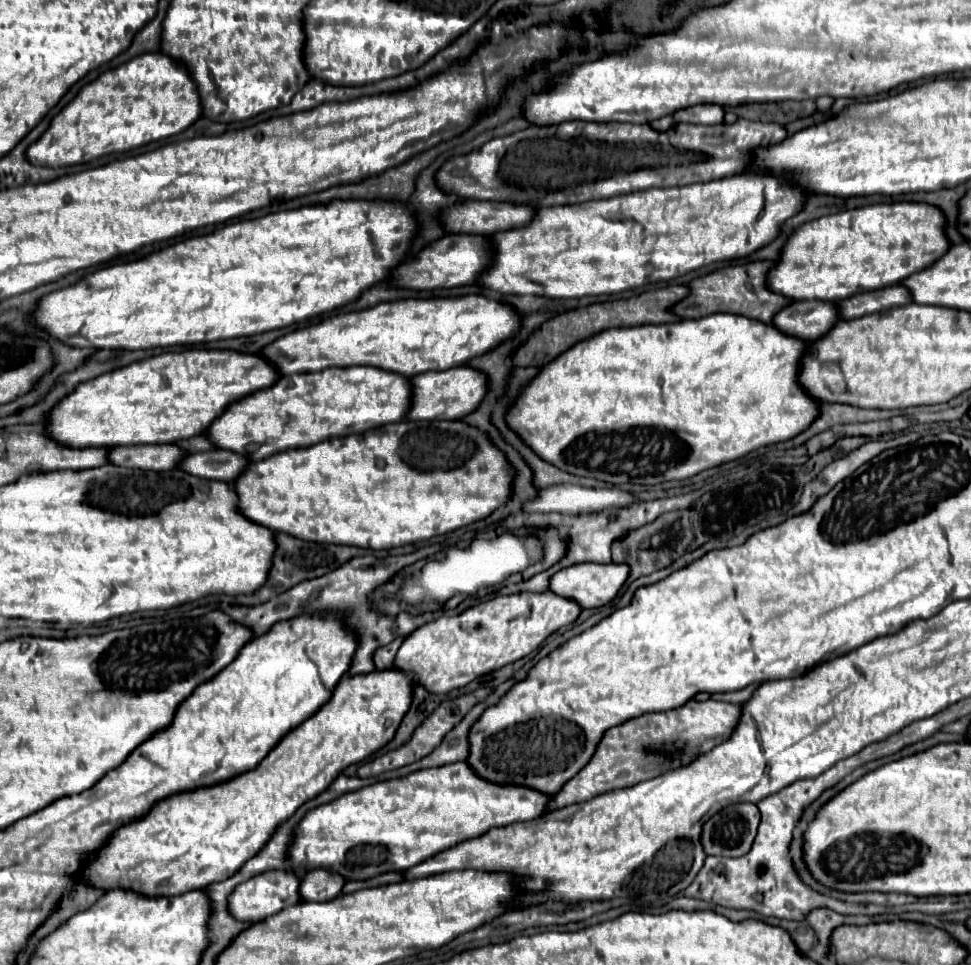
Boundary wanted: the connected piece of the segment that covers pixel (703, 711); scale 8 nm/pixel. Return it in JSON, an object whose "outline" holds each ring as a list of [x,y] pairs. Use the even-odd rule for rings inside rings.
{"outline":[[[690,700],[672,710],[630,718],[610,728],[602,736],[592,760],[572,780],[568,780],[558,794],[554,794],[554,800],[550,802],[548,810],[564,808],[576,802],[586,802],[602,792],[638,784],[670,768],[688,764],[694,756],[708,752],[710,748],[726,740],[726,736],[730,736],[730,732],[734,730],[736,722],[738,722],[738,704],[726,704],[716,700],[704,700],[704,702]],[[646,766],[658,766],[658,768],[646,768]]]}

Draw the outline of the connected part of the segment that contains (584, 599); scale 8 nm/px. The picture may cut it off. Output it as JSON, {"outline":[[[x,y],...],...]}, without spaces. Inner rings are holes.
{"outline":[[[574,564],[554,574],[548,590],[574,600],[580,608],[598,608],[618,594],[628,572],[624,564]]]}

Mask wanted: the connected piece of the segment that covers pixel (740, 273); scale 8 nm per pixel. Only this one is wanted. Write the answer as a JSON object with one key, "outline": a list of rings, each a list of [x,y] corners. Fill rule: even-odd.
{"outline":[[[760,260],[760,262],[750,262],[742,266],[728,266],[720,268],[716,272],[710,272],[702,278],[696,278],[690,282],[690,296],[684,298],[680,304],[674,306],[674,312],[682,318],[702,318],[706,314],[716,314],[716,312],[738,312],[756,320],[762,320],[770,324],[774,316],[788,306],[792,300],[776,294],[768,288],[768,272],[776,266],[772,260]]]}

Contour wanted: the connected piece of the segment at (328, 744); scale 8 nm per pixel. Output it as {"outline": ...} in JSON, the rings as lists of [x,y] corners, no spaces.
{"outline":[[[374,670],[366,676],[342,678],[332,698],[314,716],[286,734],[276,744],[276,748],[268,752],[262,764],[258,764],[258,768],[244,772],[242,776],[236,776],[226,784],[216,784],[198,792],[182,792],[182,796],[170,796],[170,800],[162,800],[162,804],[158,804],[158,808],[154,808],[154,812],[150,812],[146,820],[136,820],[134,824],[130,824],[130,828],[122,828],[122,832],[118,832],[118,836],[114,836],[114,840],[110,840],[110,844],[106,844],[102,852],[98,852],[98,860],[94,860],[90,868],[86,868],[86,882],[104,890],[134,888],[136,892],[148,896],[176,896],[226,880],[246,860],[256,856],[272,838],[276,828],[292,818],[304,802],[324,792],[344,768],[362,762],[384,744],[388,744],[402,716],[410,708],[410,702],[410,680],[406,680],[402,672]]]}

